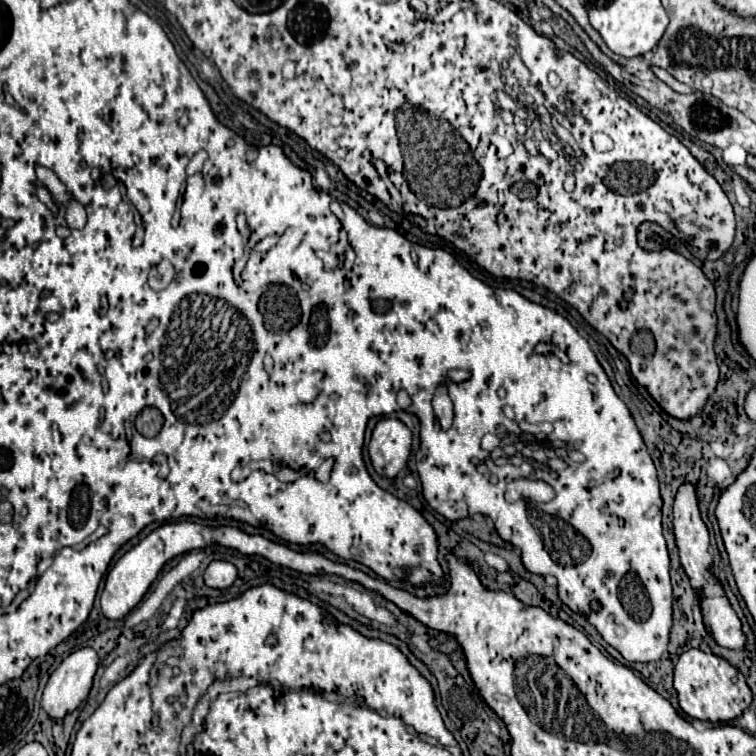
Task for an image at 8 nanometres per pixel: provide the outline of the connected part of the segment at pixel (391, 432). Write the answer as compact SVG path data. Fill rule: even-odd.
M383 418L377 422L371 442L369 456L377 474L395 478L405 468L411 454L411 430L397 418Z

